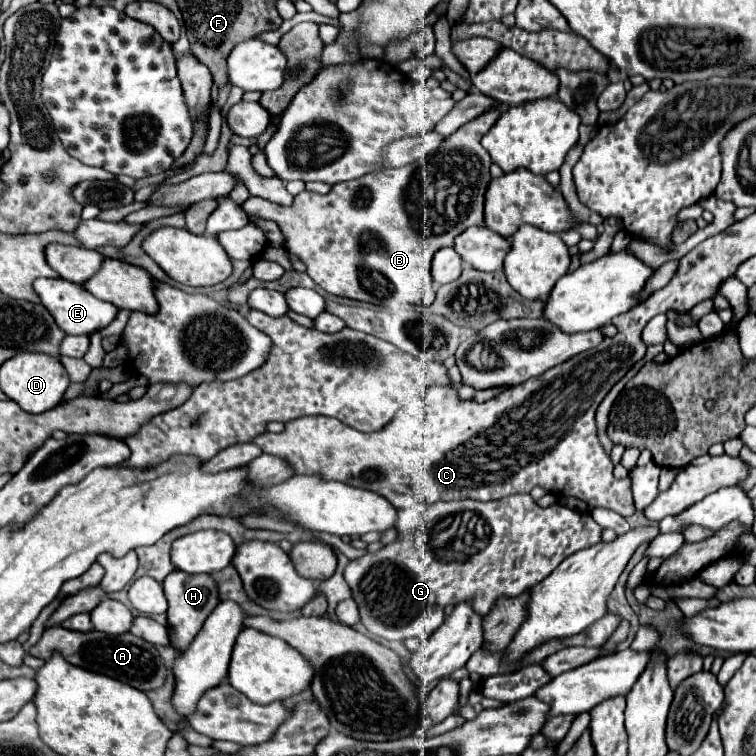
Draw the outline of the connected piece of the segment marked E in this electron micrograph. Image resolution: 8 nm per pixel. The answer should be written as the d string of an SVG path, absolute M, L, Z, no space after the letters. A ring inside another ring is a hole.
M38 278L34 282L34 290L36 290L40 302L44 304L44 308L54 316L56 324L66 334L92 334L92 332L98 332L104 326L108 326L118 314L118 308L114 308L112 304L90 296L82 286L72 284L68 280L62 280L62 278L56 278L56 280Z

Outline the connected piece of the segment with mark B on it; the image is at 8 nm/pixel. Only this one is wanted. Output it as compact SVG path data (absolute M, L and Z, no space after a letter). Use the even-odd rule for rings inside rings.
M494 108L488 114L482 114L482 118L468 122L452 136L448 136L440 150L432 154L432 166L430 160L424 158L416 164L406 164L404 168L386 168L350 182L334 184L326 196L304 190L288 208L272 206L262 198L248 198L242 208L252 216L274 220L284 234L284 248L306 264L306 274L328 294L370 304L384 304L388 298L406 296L408 304L428 308L436 298L430 274L434 254L444 246L454 246L454 238L466 228L484 224L484 194L492 180L492 160L490 154L482 148L480 140L498 120L498 116L500 110Z

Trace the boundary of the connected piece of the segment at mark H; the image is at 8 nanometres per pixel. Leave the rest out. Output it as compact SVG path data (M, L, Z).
M172 570L166 580L162 582L164 586L164 594L168 598L168 630L172 634L172 646L176 650L184 650L194 636L200 632L204 620L208 618L208 614L216 608L216 604L220 602L218 596L218 584L214 582L214 578L210 574L188 574L188 572L180 572L180 570Z

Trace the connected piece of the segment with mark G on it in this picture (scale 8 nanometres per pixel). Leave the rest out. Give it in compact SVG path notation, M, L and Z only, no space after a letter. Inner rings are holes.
M514 494L490 502L436 502L426 506L418 520L400 514L396 528L396 542L348 562L344 580L358 604L360 622L376 636L400 642L430 636L444 622L444 608L450 604L470 602L480 616L488 616L498 598L516 598L532 590L570 554L602 542L602 528L588 512L572 510L562 504L540 508L530 494Z

